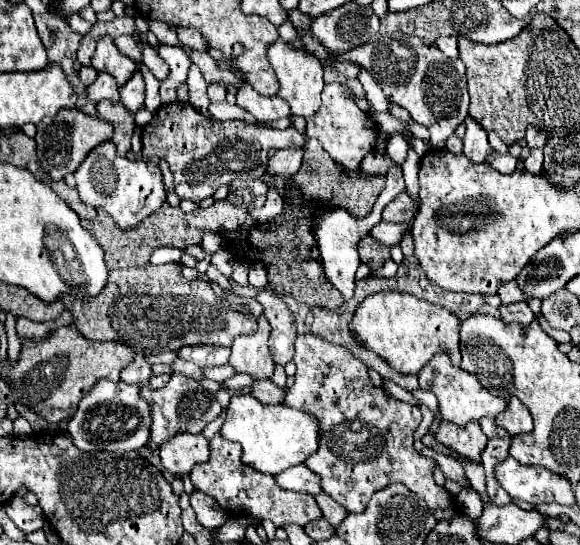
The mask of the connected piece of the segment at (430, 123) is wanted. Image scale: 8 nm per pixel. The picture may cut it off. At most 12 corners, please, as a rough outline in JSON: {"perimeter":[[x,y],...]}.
{"perimeter":[[400,32],[336,54],[430,130],[468,116],[464,64]]}

